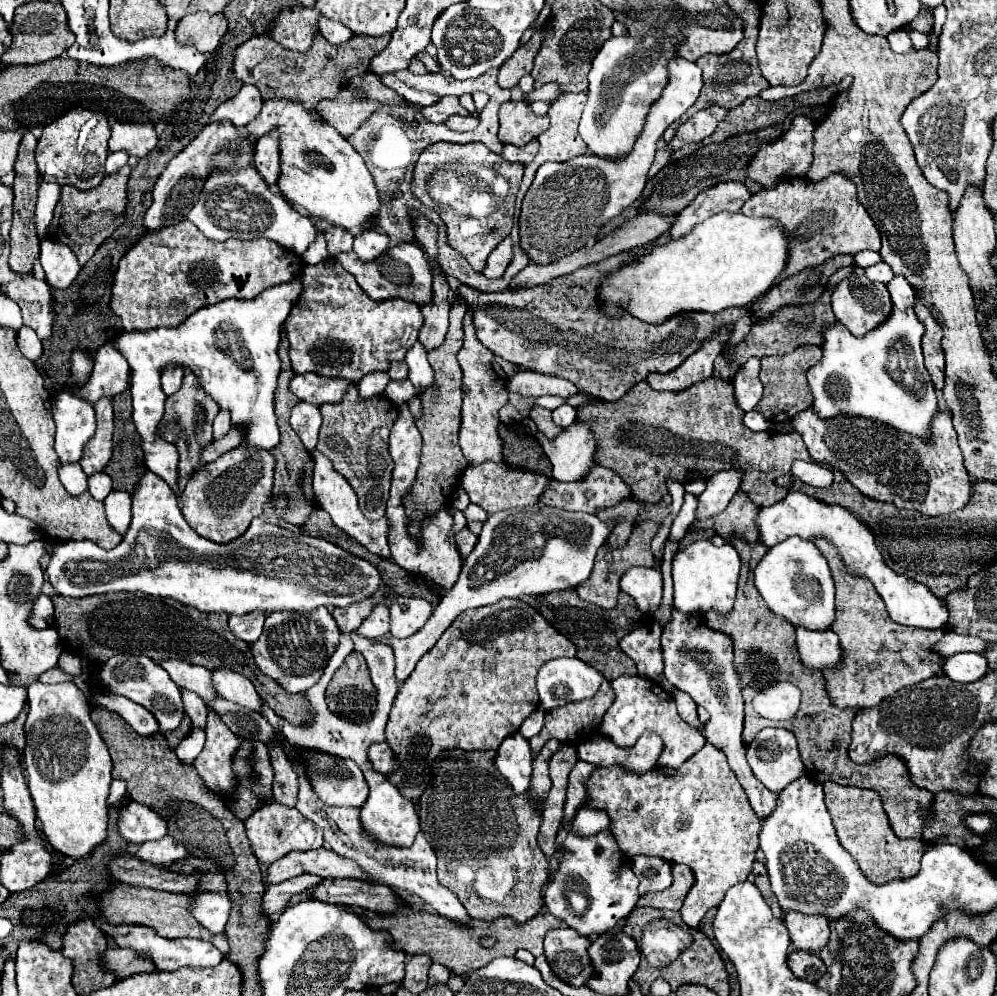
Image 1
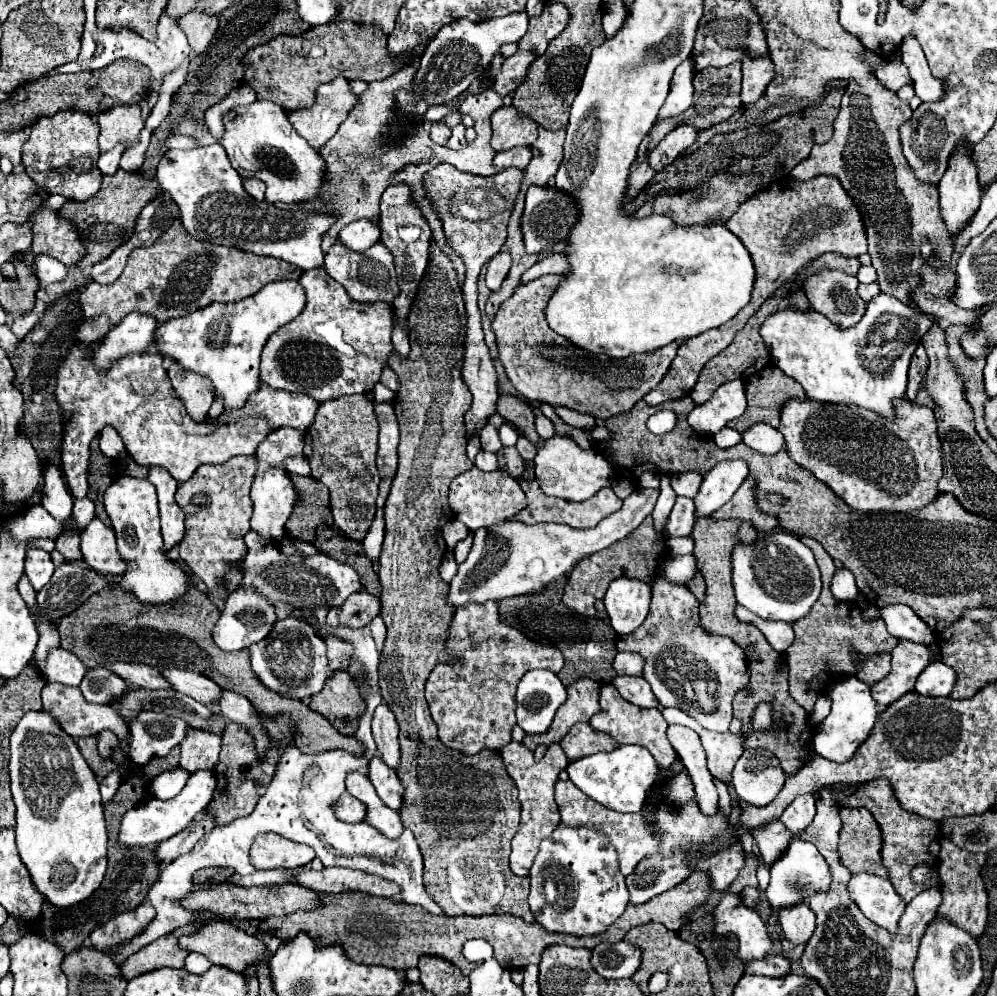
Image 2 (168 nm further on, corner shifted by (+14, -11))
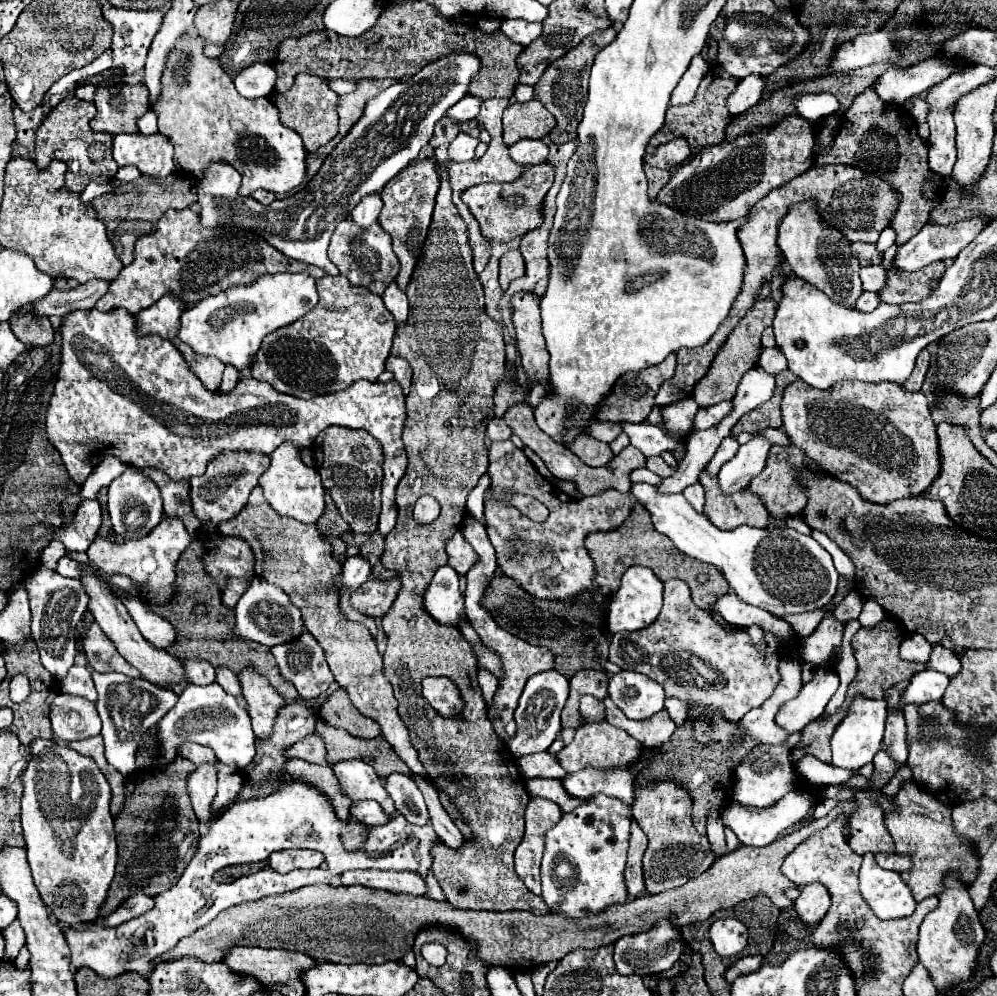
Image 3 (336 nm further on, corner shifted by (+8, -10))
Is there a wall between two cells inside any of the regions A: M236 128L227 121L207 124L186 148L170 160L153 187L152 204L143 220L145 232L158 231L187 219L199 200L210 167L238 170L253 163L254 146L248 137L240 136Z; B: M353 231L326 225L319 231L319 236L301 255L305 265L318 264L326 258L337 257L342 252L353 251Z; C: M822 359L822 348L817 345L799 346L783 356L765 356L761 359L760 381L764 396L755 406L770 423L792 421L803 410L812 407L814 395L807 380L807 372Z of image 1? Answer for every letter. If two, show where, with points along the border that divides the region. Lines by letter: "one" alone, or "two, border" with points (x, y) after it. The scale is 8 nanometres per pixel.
A: one
B: two, border (322, 229), (326, 243), (329, 256)
C: one

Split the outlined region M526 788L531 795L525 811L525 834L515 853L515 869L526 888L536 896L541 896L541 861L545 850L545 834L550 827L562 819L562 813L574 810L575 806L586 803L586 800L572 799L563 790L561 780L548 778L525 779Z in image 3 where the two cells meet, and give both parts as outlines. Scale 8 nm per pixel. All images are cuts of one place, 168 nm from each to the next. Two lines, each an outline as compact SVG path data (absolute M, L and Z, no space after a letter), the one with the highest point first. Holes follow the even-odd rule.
M535 777L525 779L525 783L529 795L555 802L560 810L562 810L562 813L571 812L575 806L586 803L586 800L572 799L566 793L566 790L563 790L560 779Z
M531 796L525 811L525 834L515 853L515 869L526 888L541 896L541 861L545 834L562 819L558 804Z

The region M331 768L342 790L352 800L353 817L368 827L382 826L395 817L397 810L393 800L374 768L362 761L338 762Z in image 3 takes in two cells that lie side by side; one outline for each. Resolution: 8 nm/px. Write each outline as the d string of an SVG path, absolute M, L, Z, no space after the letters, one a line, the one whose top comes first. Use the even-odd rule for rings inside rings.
M343 761L331 765L335 778L352 803L361 800L374 800L382 806L390 817L395 817L393 800L386 792L384 780L378 777L374 768L362 761Z
M374 800L352 803L350 813L368 827L382 826L391 820L388 813Z

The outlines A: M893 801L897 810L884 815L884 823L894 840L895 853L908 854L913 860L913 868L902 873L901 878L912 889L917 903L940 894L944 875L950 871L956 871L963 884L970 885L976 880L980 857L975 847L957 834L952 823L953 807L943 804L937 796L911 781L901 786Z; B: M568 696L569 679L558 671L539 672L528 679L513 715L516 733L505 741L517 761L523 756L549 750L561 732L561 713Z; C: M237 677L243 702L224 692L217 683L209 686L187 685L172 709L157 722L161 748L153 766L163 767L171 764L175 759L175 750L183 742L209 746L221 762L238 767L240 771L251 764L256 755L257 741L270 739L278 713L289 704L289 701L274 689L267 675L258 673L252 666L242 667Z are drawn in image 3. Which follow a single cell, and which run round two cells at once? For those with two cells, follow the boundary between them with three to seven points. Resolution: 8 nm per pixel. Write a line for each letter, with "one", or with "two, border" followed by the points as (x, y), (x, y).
A: one
B: one
C: two, border (243, 701), (254, 736), (258, 739)

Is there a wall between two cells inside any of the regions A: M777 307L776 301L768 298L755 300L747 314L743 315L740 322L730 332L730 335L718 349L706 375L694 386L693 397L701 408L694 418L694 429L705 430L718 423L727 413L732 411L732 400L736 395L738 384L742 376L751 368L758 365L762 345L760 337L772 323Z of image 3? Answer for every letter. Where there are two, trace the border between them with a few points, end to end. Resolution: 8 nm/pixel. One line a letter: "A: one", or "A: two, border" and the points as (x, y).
A: two, border (730, 401), (726, 399), (701, 407)

